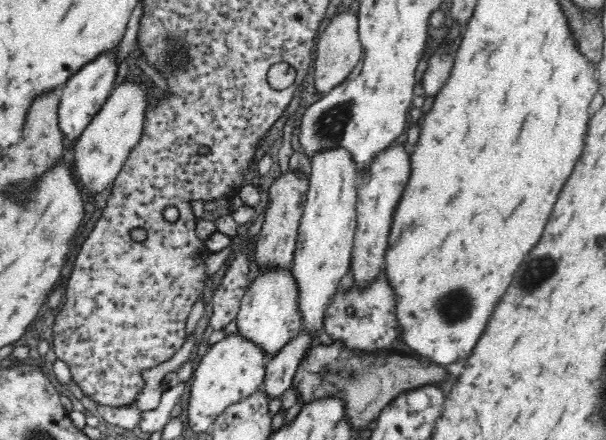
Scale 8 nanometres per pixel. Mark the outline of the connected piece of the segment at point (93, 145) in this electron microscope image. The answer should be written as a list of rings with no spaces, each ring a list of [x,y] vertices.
[[[125,81],[115,87],[101,110],[89,122],[87,129],[77,141],[68,146],[72,158],[73,177],[77,180],[79,190],[83,187],[91,196],[99,194],[119,175],[127,155],[137,146],[144,131],[142,128],[149,91],[151,89],[147,89],[145,83],[139,85],[135,81]]]

